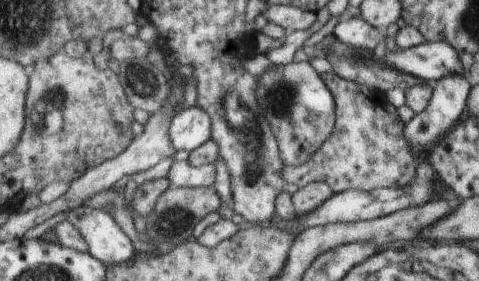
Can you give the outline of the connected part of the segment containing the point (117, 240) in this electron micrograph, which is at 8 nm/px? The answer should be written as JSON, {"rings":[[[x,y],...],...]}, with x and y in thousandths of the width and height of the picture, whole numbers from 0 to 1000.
{"rings":[[[175,730],[146,758],[144,779],[169,822],[173,847],[188,875],[188,900],[211,932],[219,932],[221,943],[267,936],[273,915],[286,907],[278,851],[259,826],[232,754]]]}

